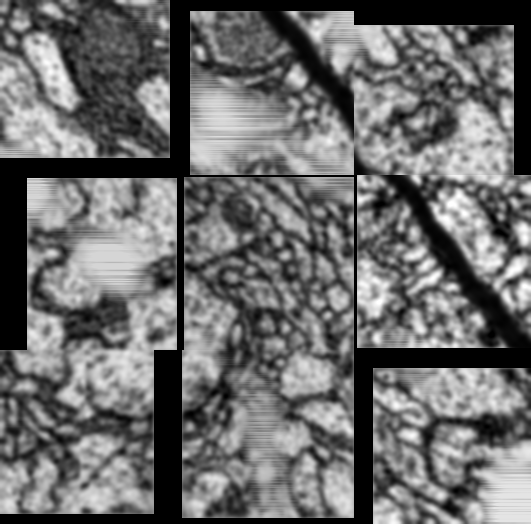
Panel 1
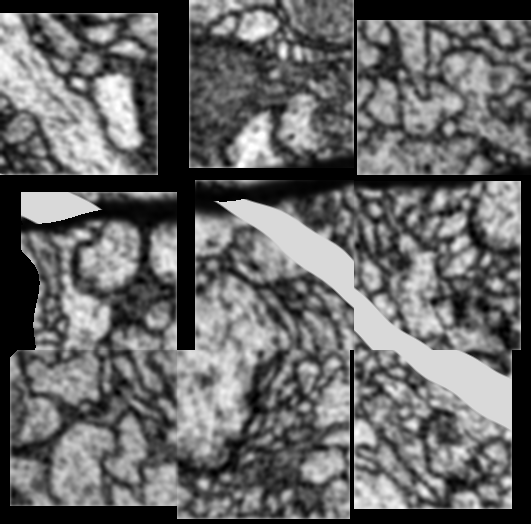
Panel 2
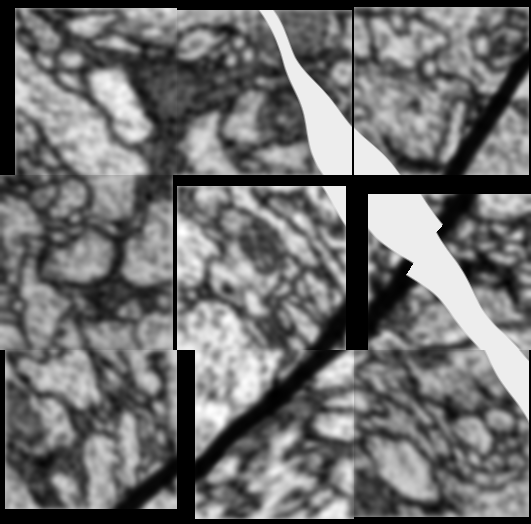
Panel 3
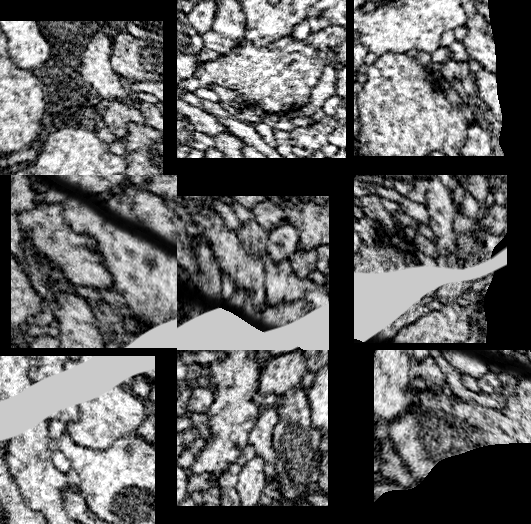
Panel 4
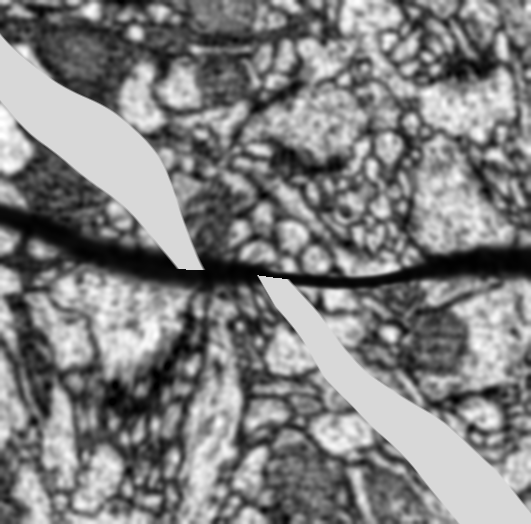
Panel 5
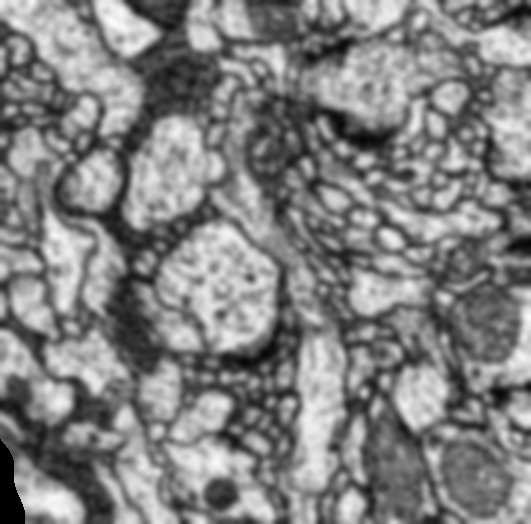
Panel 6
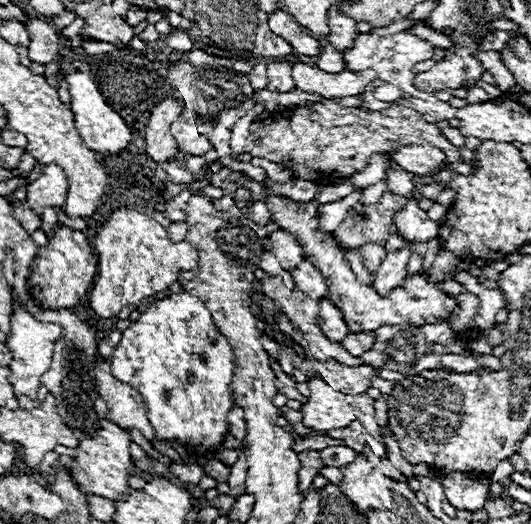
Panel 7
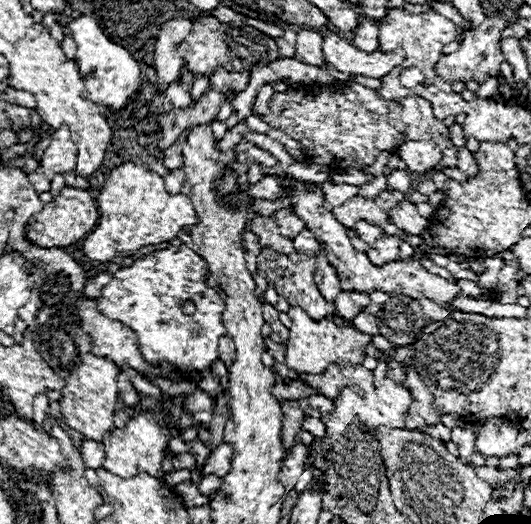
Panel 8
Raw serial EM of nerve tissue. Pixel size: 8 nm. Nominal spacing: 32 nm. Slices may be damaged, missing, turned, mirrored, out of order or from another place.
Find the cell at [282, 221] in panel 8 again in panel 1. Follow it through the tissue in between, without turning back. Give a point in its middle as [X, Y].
[325, 269]

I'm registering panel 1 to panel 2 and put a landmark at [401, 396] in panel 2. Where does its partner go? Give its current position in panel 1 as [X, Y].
[392, 401]

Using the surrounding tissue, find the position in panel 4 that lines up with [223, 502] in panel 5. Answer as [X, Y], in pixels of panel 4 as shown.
[242, 450]

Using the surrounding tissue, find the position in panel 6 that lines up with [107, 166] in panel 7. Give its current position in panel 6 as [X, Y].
[144, 75]

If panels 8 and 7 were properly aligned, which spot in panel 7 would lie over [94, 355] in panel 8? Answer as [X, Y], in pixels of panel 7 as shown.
[111, 422]

